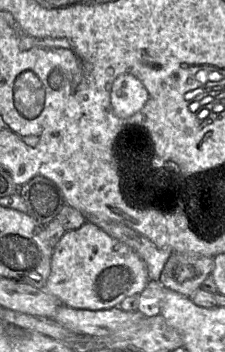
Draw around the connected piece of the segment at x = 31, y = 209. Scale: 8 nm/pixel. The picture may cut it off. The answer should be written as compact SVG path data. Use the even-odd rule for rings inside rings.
M44 176L32 178L18 192L27 205L27 214L42 226L51 222L65 205L61 190Z

